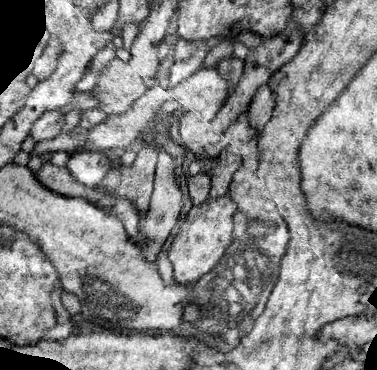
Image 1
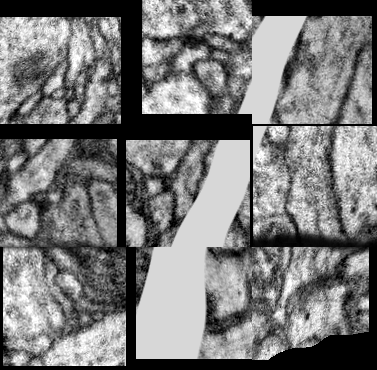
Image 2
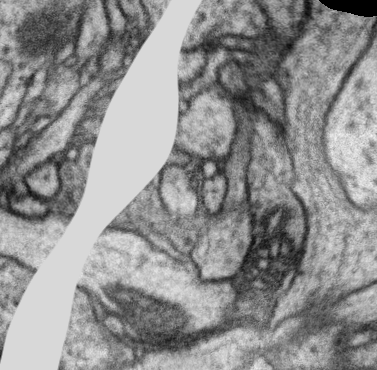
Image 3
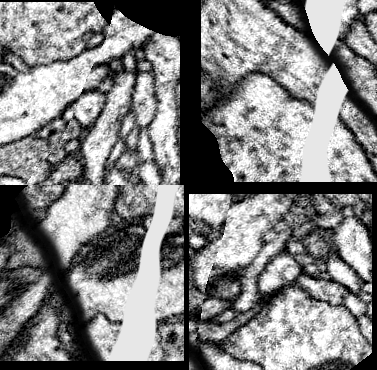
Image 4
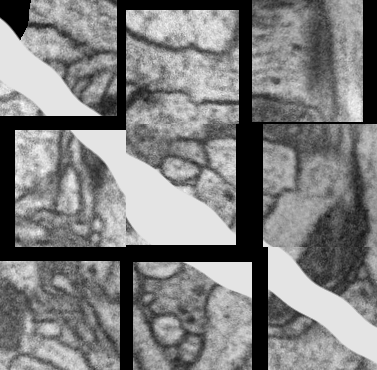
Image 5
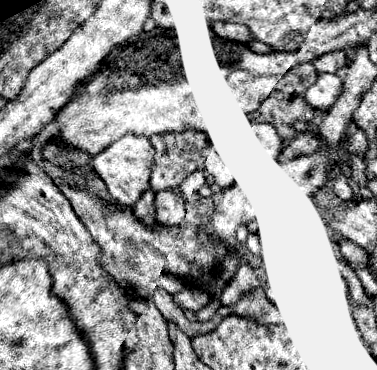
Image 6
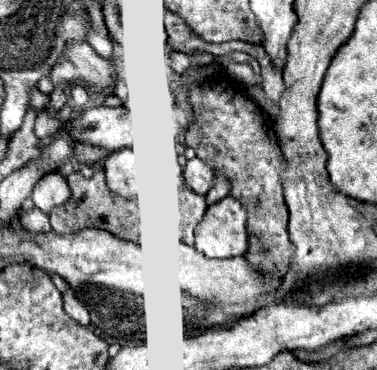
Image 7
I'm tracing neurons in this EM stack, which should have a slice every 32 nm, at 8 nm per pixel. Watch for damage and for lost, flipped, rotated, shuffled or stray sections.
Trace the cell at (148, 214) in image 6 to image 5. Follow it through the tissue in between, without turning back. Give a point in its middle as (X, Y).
(188, 149)

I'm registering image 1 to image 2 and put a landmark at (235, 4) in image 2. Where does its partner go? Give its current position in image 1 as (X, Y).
(274, 5)

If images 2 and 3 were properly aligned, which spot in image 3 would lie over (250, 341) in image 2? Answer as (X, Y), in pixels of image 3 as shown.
(215, 355)

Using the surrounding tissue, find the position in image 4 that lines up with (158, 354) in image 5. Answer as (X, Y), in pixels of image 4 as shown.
(114, 91)

